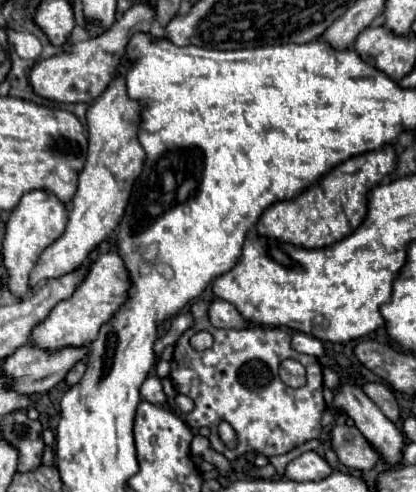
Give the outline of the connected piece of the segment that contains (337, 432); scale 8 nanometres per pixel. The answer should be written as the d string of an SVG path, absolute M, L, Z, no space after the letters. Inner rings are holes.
M333 426L329 438L331 438L333 450L335 450L339 462L345 464L347 468L369 470L379 460L379 454L371 448L371 444L361 436L361 432L357 428ZM347 434L353 434L353 440L349 440Z

